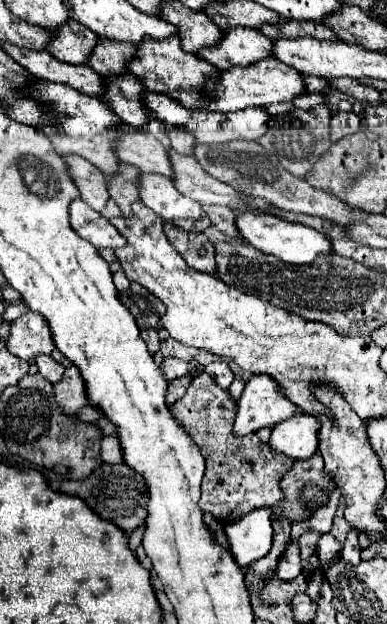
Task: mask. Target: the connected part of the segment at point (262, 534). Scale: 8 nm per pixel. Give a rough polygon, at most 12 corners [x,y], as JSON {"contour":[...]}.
{"contour":[[255,509],[225,525],[239,567],[267,555],[271,509]]}

